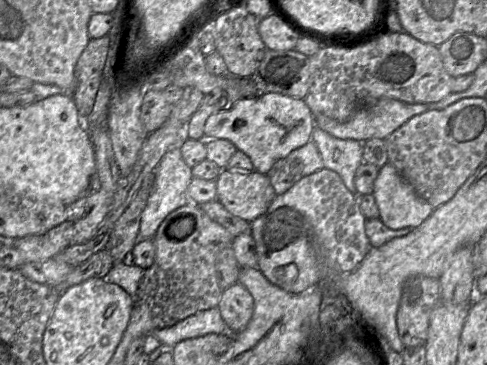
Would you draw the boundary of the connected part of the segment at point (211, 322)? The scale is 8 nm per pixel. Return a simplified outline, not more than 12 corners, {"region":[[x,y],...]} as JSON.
{"region":[[218,307],[199,311],[171,327],[154,330],[161,347],[207,334],[231,339],[237,332]]}

